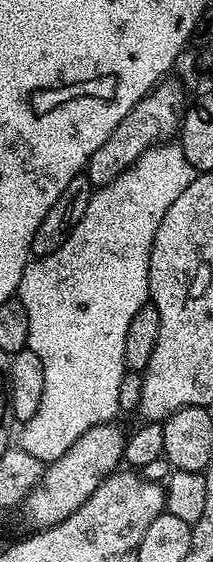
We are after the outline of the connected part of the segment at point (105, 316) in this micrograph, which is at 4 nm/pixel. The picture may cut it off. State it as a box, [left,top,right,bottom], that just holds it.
[18,142,197,462]

